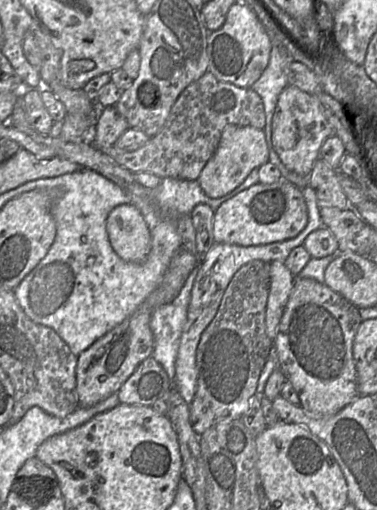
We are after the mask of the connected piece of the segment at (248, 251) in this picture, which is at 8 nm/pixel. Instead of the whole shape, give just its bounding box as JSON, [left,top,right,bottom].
[150,177,323,404]

